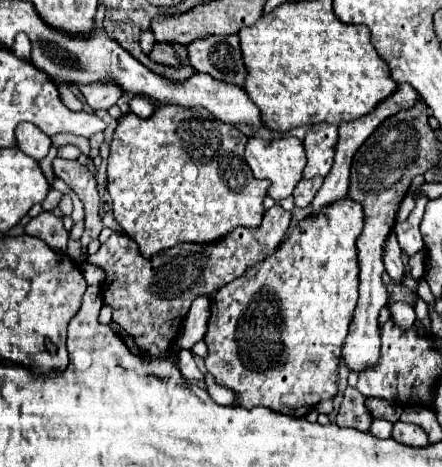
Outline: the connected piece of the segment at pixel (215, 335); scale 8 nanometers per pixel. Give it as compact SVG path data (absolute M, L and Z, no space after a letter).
M340 199L328 207L324 207L326 213L320 213L316 219L306 217L300 221L292 231L290 237L282 247L278 247L268 259L258 263L256 267L250 267L248 273L244 273L240 279L234 279L232 283L224 285L218 289L218 293L212 297L210 305L210 321L208 321L208 333L204 337L204 343L208 345L208 355L206 355L206 371L214 375L216 383L228 387L234 391L236 401L234 405L240 405L244 409L252 407L266 407L276 413L286 413L290 415L296 409L312 409L316 407L322 399L332 399L338 393L338 365L342 359L342 347L344 339L348 335L348 323L352 321L354 307L358 301L358 259L356 259L356 239L360 235L362 223L364 223L364 211L360 209L360 203L352 199Z

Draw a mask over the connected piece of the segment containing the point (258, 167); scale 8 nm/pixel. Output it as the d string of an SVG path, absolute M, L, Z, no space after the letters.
M252 137L246 143L246 163L248 163L248 167L256 179L268 179L270 181L268 195L274 201L280 201L288 195L292 195L296 183L302 179L302 171L306 167L306 153L304 153L302 141L296 137L280 137L274 141L264 141L264 139Z

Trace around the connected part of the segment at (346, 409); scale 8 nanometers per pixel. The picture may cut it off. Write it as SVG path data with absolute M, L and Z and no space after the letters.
M348 387L348 391L344 393L344 401L340 405L340 411L338 411L336 423L340 427L352 427L358 431L368 431L370 423L372 423L372 415L364 407L364 395L360 395L358 391L352 391Z

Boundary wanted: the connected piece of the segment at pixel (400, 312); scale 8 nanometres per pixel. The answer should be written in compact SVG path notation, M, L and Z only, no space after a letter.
M396 301L392 307L390 307L390 313L392 313L392 319L394 323L400 327L400 329L408 329L414 325L416 321L416 313L414 313L414 307L406 301Z

